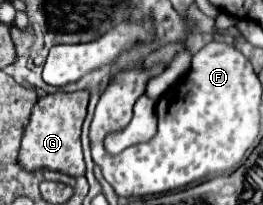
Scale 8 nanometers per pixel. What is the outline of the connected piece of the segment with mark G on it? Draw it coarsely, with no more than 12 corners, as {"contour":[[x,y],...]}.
{"contour":[[90,93],[38,99],[24,129],[24,171],[84,175],[80,129]]}

